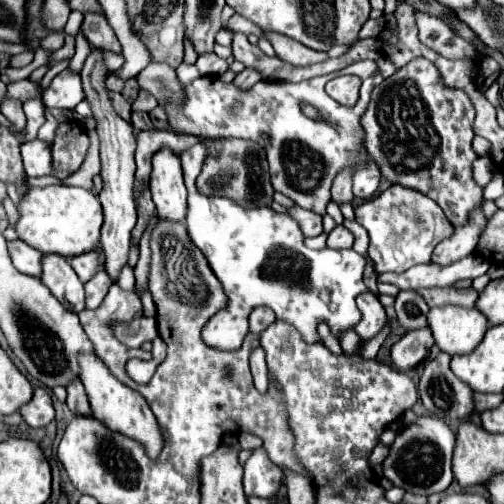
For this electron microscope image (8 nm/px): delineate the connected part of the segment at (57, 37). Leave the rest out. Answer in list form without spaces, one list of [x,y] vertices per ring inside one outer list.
[[[53,32],[53,34],[49,34],[49,36],[41,42],[41,48],[59,50],[63,44],[65,44],[65,32]]]

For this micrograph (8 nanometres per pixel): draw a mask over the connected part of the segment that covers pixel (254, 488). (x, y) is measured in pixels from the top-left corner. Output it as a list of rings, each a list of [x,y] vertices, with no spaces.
[[[255,448],[243,468],[243,488],[247,496],[271,498],[283,486],[283,472],[269,460],[263,448]]]

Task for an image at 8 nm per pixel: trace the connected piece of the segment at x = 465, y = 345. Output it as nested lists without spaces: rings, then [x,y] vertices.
[[[439,306],[439,308],[431,308],[429,314],[429,328],[433,332],[433,338],[435,338],[435,344],[447,352],[447,354],[469,354],[473,348],[479,346],[479,342],[483,340],[487,328],[489,328],[489,322],[487,318],[477,310],[477,308],[459,308],[459,306]]]

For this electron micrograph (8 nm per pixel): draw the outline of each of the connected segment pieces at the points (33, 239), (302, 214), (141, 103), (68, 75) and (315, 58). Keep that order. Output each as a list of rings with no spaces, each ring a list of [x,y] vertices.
[[[65,184],[29,188],[27,194],[21,198],[17,210],[19,210],[19,224],[15,228],[23,242],[37,248],[39,252],[53,252],[71,258],[69,262],[83,282],[89,282],[99,272],[101,254],[91,252],[99,246],[99,230],[103,222],[103,212],[97,196],[93,196],[89,190]]]
[[[293,206],[289,208],[289,214],[299,222],[301,230],[305,236],[319,236],[323,232],[323,226],[321,226],[321,216],[311,212],[311,210],[303,210],[299,206]]]
[[[140,90],[137,99],[132,104],[132,111],[141,111],[149,113],[158,105],[156,98],[147,92],[147,90]]]
[[[71,68],[57,74],[43,94],[43,102],[47,108],[63,108],[73,110],[83,100],[83,86],[79,72],[73,72]]]
[[[269,32],[269,42],[273,44],[277,56],[283,60],[283,62],[289,62],[293,66],[311,66],[311,64],[317,64],[317,62],[325,62],[329,56],[327,52],[315,52],[291,38],[285,38],[281,34],[275,34],[275,32]]]

